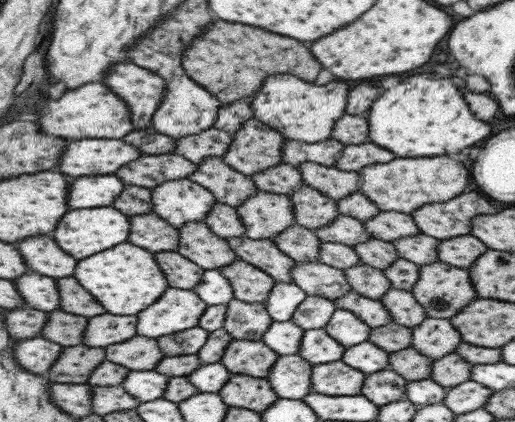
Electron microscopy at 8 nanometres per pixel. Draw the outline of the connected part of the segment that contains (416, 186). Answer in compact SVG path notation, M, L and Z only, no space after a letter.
M393 158L387 164L368 164L358 170L359 192L381 211L411 214L417 207L431 202L443 202L461 194L467 186L467 170L447 158Z

